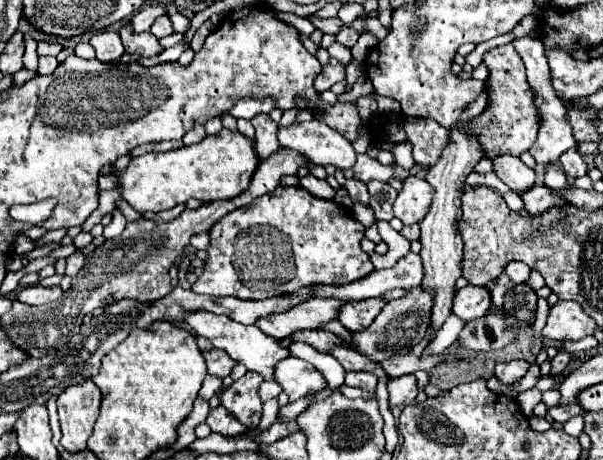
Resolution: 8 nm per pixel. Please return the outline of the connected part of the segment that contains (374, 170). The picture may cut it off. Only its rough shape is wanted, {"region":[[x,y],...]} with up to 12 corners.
{"region":[[358,155],[356,167],[344,171],[346,179],[368,183],[406,181],[410,173],[398,165]]}

